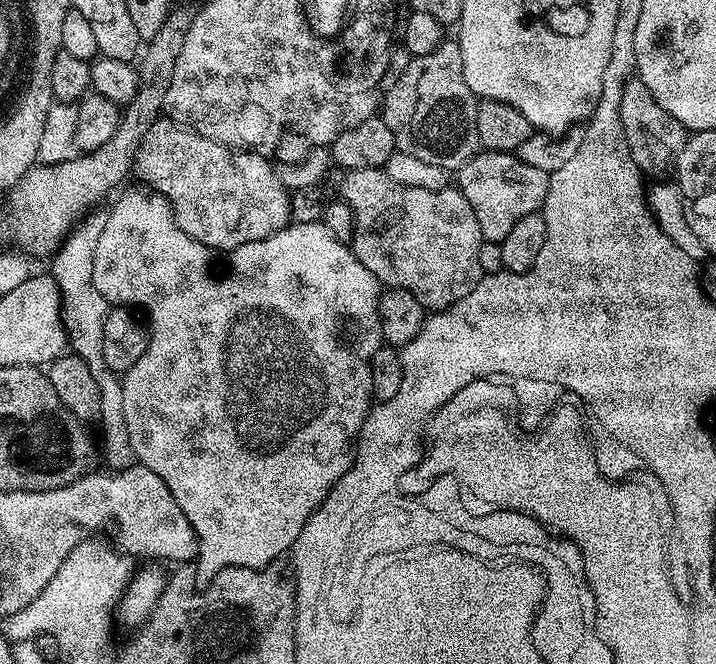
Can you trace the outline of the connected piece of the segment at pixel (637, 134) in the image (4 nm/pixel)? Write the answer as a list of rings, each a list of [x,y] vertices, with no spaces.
[[[635,75],[625,80],[622,86],[622,126],[626,134],[628,143],[628,155],[636,163],[637,169],[645,177],[664,178],[676,167],[676,159],[682,154],[689,138],[688,129],[678,122],[678,118],[670,118],[662,106],[658,106],[658,101],[650,90],[646,90],[646,82],[642,82],[640,77]]]

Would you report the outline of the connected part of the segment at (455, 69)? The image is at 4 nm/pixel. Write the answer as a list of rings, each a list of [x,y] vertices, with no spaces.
[[[446,38],[440,43],[438,50],[414,56],[391,87],[382,96],[382,119],[386,126],[390,126],[399,151],[414,154],[414,158],[422,158],[422,162],[431,162],[433,166],[449,170],[460,169],[469,158],[476,155],[480,148],[476,113],[478,97],[470,90],[470,86],[466,86],[466,74],[462,70],[462,50],[455,39]]]

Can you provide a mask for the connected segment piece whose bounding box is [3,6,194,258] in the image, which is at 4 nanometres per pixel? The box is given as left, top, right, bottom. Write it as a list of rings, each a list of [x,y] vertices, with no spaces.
[[[173,7],[166,22],[162,22],[162,30],[147,41],[138,60],[138,94],[123,109],[118,130],[114,130],[114,138],[106,141],[106,146],[98,146],[91,154],[80,154],[58,164],[37,163],[12,187],[3,201],[4,228],[19,251],[32,258],[51,257],[68,239],[69,232],[95,209],[92,207],[102,203],[104,196],[111,197],[121,187],[119,184],[130,176],[142,137],[164,112],[166,90],[170,90],[170,78],[174,78],[174,65],[178,62],[178,54],[182,54],[182,42],[186,30],[190,30],[193,15],[191,7]]]

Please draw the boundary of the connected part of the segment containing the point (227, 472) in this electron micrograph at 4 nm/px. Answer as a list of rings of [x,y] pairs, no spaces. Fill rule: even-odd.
[[[135,187],[129,192],[121,191],[111,201],[112,209],[104,216],[102,234],[98,234],[98,246],[94,246],[94,286],[98,286],[98,294],[102,294],[109,305],[131,306],[141,313],[148,312],[146,354],[142,354],[142,358],[138,358],[138,362],[134,362],[134,366],[130,366],[130,370],[122,376],[124,413],[132,455],[139,467],[154,470],[154,474],[166,482],[170,494],[174,494],[174,502],[178,502],[182,514],[186,514],[186,522],[194,528],[198,538],[196,560],[201,581],[213,580],[216,573],[224,568],[266,568],[275,565],[275,560],[303,537],[304,529],[311,521],[308,519],[317,515],[334,485],[343,480],[354,463],[353,453],[347,450],[351,440],[357,439],[370,414],[370,405],[374,400],[372,359],[384,339],[380,325],[380,279],[370,274],[370,270],[358,262],[351,247],[330,234],[323,222],[292,222],[288,227],[270,234],[270,238],[246,242],[246,246],[238,246],[225,254],[215,248],[207,248],[183,232],[167,198],[147,187]]]

